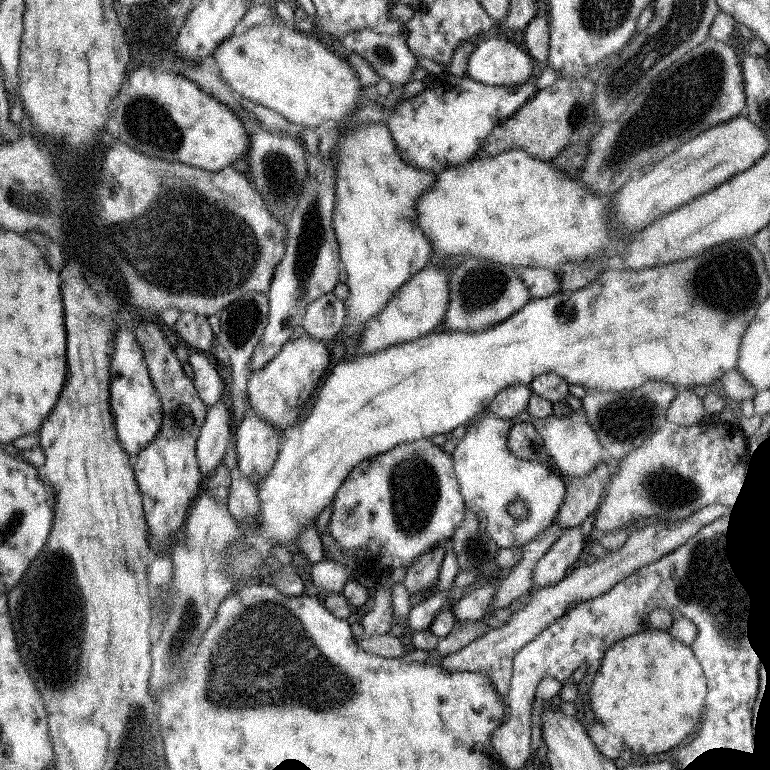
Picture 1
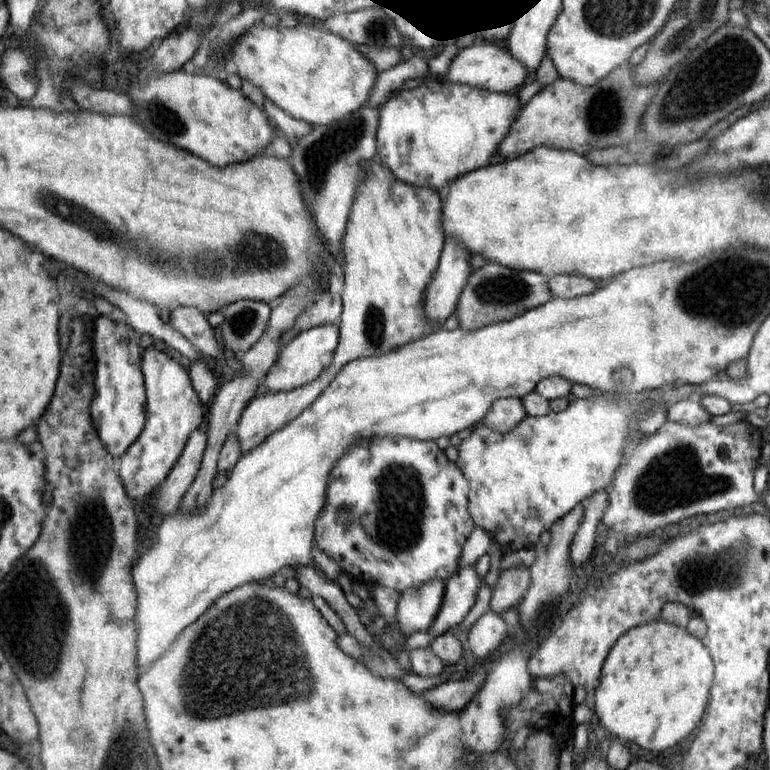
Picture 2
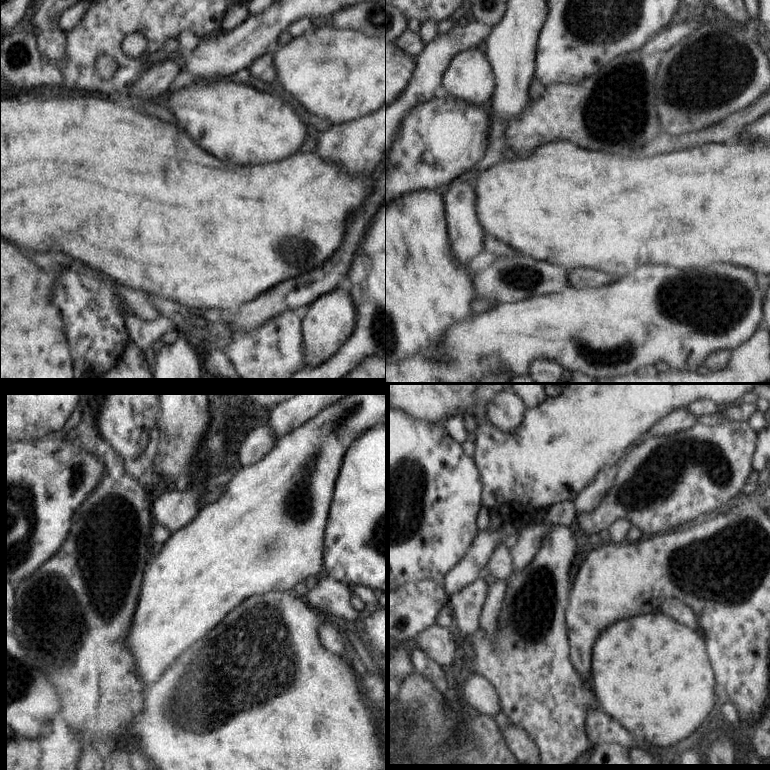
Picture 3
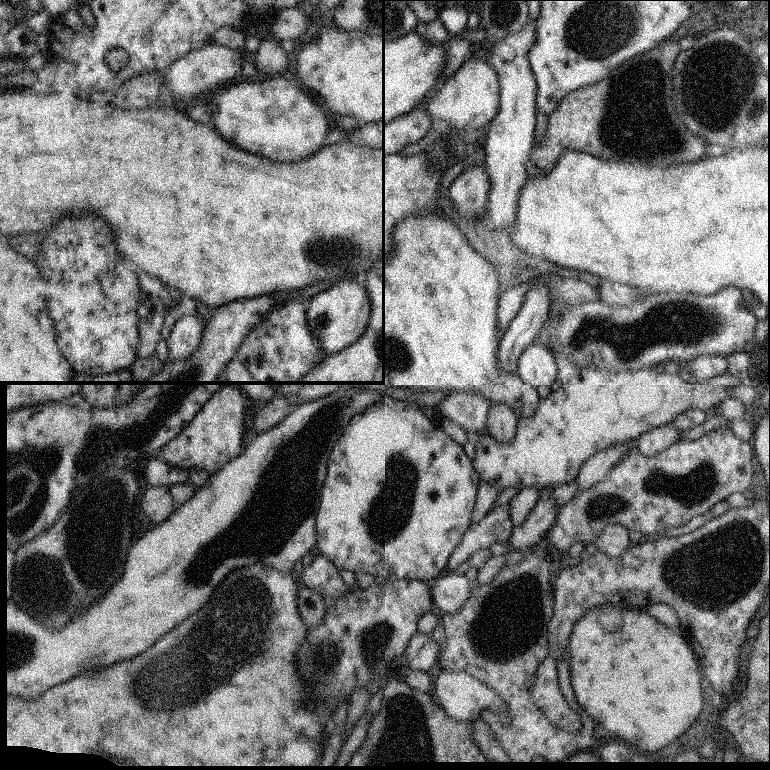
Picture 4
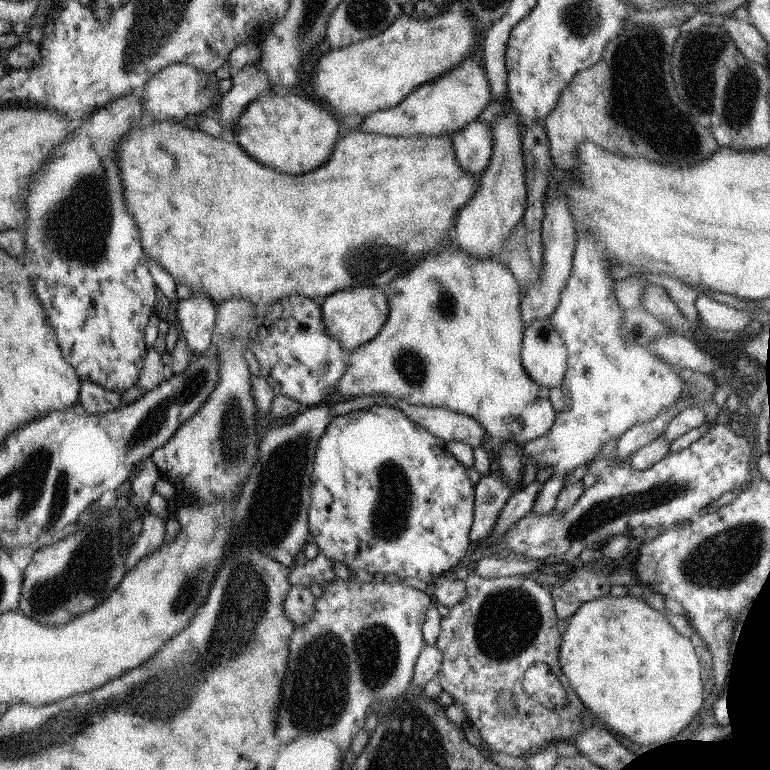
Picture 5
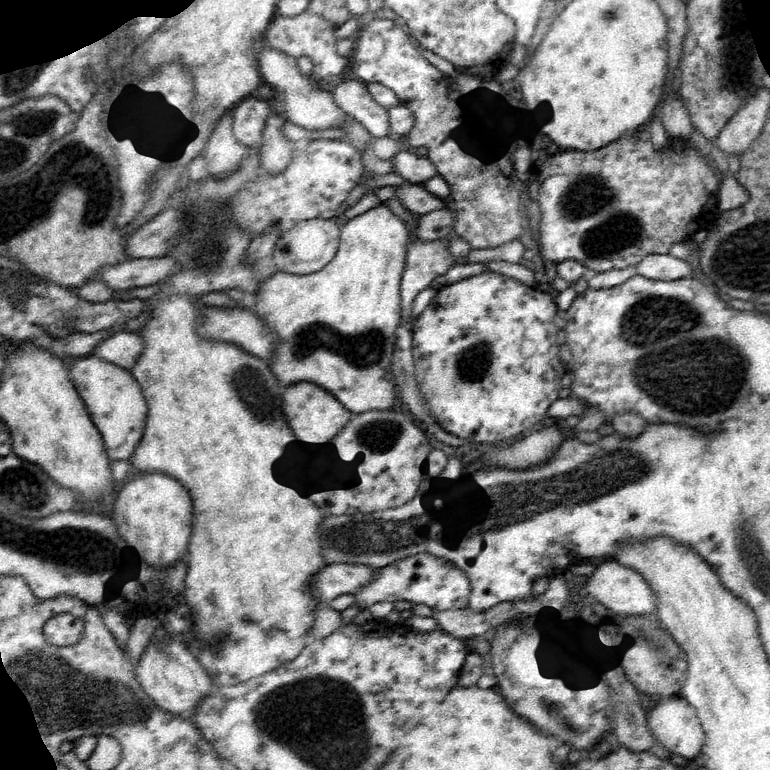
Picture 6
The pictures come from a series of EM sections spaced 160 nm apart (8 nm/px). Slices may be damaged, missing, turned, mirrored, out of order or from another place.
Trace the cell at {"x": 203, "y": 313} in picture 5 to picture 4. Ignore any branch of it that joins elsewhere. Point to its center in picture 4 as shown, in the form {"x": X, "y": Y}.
{"x": 184, "y": 341}

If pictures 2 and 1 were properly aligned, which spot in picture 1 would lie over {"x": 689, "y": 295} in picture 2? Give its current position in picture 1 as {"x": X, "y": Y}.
{"x": 674, "y": 296}

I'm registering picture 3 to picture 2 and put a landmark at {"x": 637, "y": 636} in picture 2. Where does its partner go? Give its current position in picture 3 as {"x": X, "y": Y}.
{"x": 637, "y": 631}

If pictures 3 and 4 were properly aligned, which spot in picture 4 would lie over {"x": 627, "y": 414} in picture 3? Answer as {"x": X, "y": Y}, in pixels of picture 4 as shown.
{"x": 619, "y": 419}

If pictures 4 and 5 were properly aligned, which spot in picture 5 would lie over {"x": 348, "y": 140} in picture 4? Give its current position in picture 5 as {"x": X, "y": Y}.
{"x": 336, "y": 150}

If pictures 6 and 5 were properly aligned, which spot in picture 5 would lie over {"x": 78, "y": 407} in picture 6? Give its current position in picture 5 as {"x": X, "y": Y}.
{"x": 436, "y": 76}

